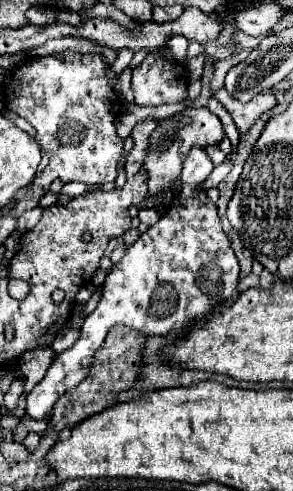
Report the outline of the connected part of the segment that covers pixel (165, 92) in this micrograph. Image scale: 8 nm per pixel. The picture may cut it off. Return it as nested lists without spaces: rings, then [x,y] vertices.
[[[150,51],[148,57],[132,71],[132,91],[138,105],[164,105],[186,99],[188,71],[184,65],[164,59],[158,51]]]

